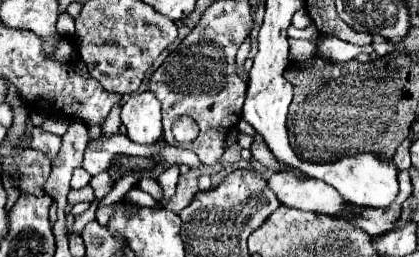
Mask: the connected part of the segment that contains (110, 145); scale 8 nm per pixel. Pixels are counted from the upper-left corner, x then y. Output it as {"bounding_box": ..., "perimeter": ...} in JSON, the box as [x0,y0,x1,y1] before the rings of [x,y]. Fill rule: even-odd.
{"bounding_box":[82,133,160,175],"perimeter":[[[118,133],[114,137],[98,137],[92,139],[84,151],[84,163],[82,167],[90,173],[90,175],[98,175],[102,171],[108,169],[108,163],[114,155],[130,155],[150,157],[160,151],[160,143],[154,145],[141,145],[132,143],[126,135]]]}

